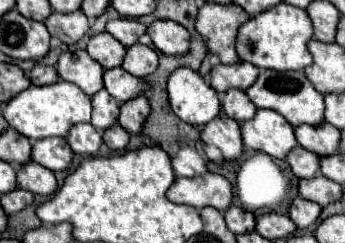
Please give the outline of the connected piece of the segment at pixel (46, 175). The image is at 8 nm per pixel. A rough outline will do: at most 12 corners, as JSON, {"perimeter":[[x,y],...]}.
{"perimeter":[[30,161],[20,165],[18,187],[52,195],[56,177],[50,169]]}

